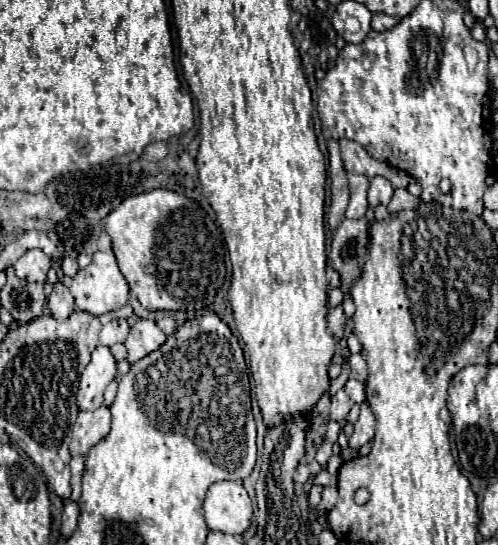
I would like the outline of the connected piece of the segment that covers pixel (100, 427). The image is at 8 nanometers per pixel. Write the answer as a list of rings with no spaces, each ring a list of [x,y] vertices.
[[[100,406],[92,412],[78,412],[74,430],[72,430],[72,442],[70,452],[72,454],[86,454],[94,444],[98,444],[102,438],[110,432],[110,408]]]

